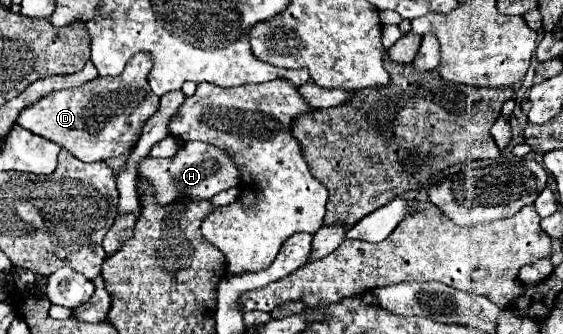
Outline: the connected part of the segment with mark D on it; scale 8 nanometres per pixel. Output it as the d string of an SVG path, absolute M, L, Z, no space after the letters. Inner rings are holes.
M137 53L133 55L131 63L125 65L121 75L97 77L89 81L89 85L49 93L39 103L23 109L23 113L17 117L17 123L31 133L59 143L63 149L69 149L77 159L85 163L107 161L109 157L125 155L135 147L145 121L159 107L159 97L151 93L147 81L151 69L153 57L149 53ZM87 125L97 127L93 129Z

